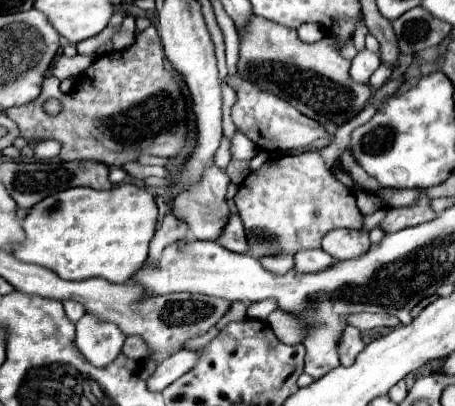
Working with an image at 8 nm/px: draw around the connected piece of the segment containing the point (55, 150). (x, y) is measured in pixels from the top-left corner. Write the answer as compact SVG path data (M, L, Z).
M43 140L43 142L37 142L35 144L35 158L37 160L49 160L49 158L55 158L61 150L61 144L55 142L55 140Z

